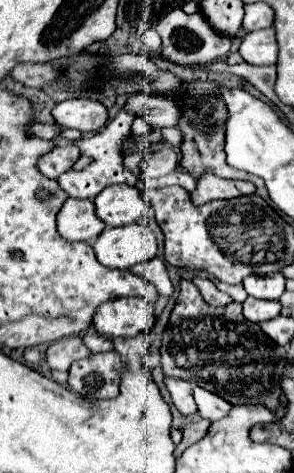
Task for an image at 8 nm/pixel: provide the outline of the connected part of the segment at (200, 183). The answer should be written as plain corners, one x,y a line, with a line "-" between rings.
205,174
205,178
197,180
197,188
191,192
191,200
201,206
205,202
217,200
217,198
237,198
245,194
253,194
255,186
251,182
241,180
223,180
213,174

